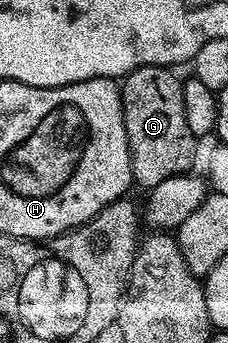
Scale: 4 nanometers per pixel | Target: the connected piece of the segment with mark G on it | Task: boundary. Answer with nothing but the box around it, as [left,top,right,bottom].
[120,66,198,188]

